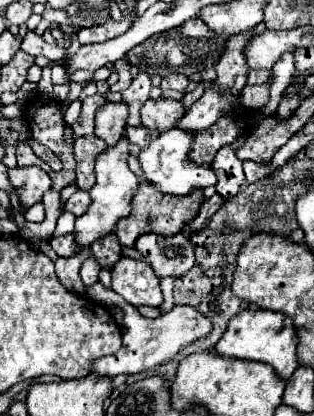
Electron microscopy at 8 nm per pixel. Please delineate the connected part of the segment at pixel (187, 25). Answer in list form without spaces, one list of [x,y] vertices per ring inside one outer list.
[[[192,18],[192,20],[186,20],[184,24],[180,24],[178,28],[150,36],[148,40],[144,40],[136,48],[132,48],[132,52],[128,52],[128,56],[124,56],[124,58],[128,60],[130,66],[138,66],[140,72],[146,72],[150,76],[156,76],[156,74],[166,76],[172,72],[192,76],[196,72],[214,68],[216,60],[220,58],[220,52],[224,50],[224,44],[226,44],[226,36],[210,32],[210,28],[202,20]]]

